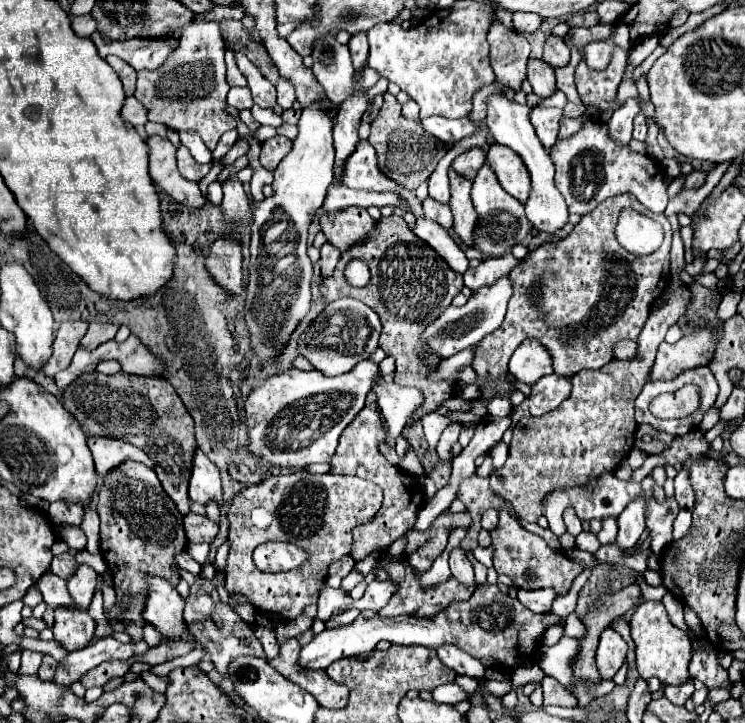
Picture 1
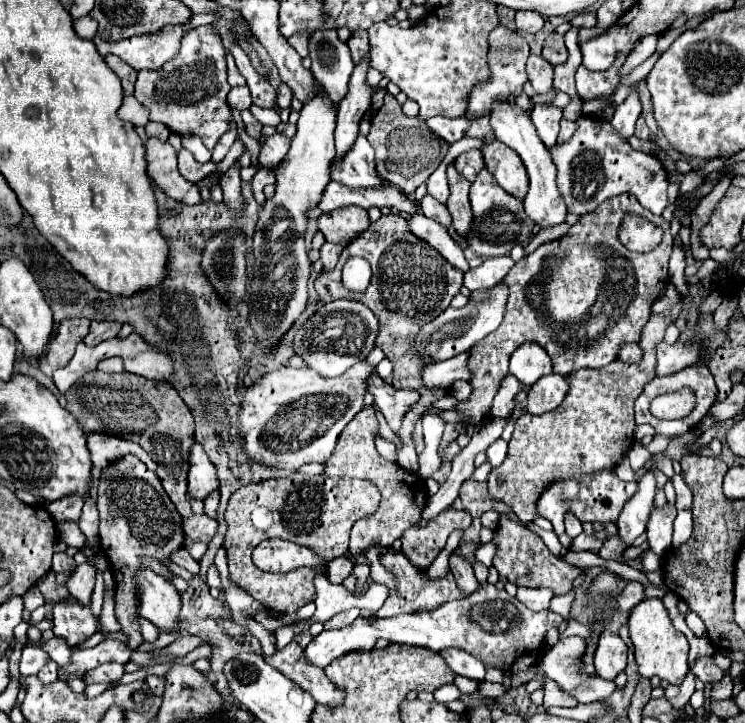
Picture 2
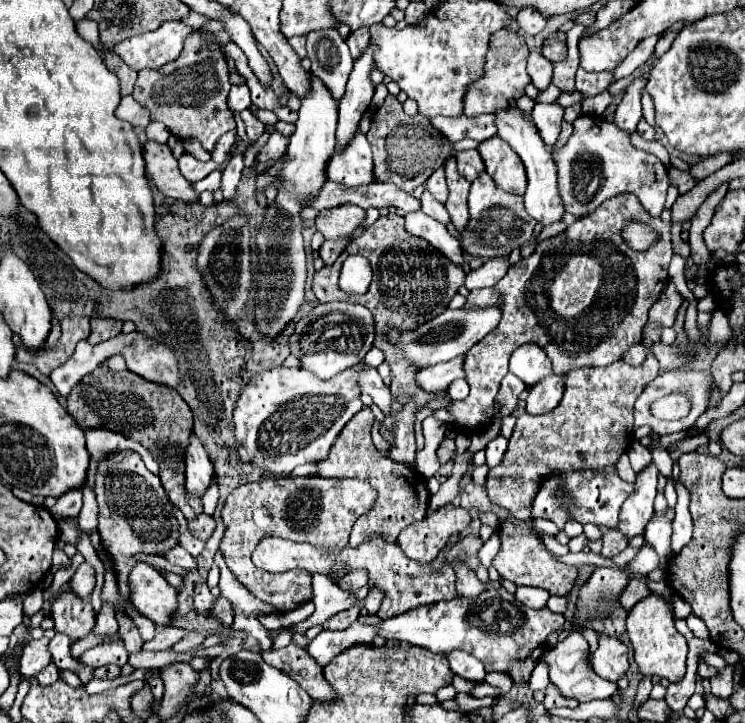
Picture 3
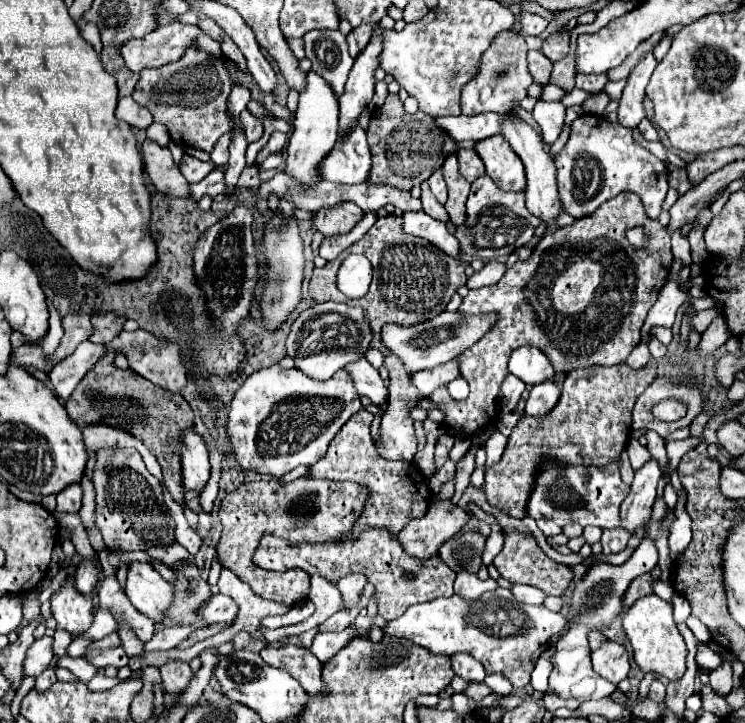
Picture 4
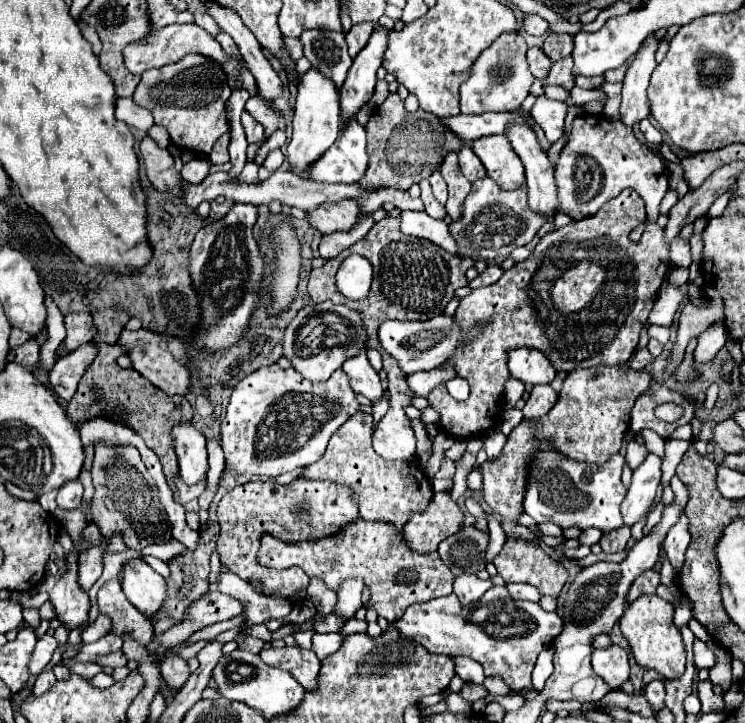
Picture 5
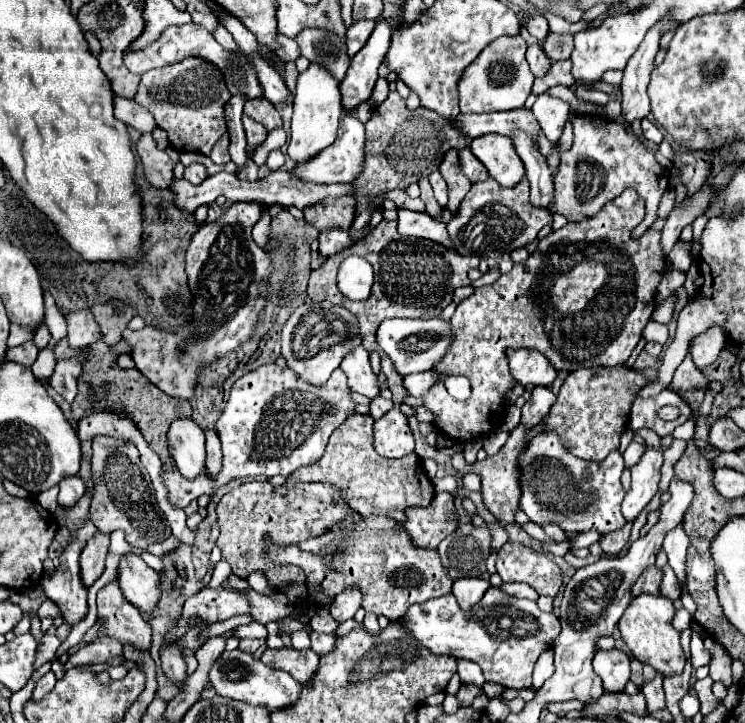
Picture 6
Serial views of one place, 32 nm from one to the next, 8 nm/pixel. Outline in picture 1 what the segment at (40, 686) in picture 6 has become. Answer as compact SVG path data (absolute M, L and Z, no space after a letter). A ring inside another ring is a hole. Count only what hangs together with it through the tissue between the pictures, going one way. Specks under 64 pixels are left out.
M44 656L44 662L42 662L40 670L38 670L38 678L42 678L44 682L52 682L56 668L58 668L58 662L54 658L50 658L50 656Z

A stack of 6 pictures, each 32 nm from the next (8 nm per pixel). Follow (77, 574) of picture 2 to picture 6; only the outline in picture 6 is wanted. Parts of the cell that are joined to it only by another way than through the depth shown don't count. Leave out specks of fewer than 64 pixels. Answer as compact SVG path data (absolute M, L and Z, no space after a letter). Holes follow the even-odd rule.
M96 532L84 546L80 554L80 572L86 588L90 588L102 576L104 562L108 556L108 546L110 546L110 534L106 532Z

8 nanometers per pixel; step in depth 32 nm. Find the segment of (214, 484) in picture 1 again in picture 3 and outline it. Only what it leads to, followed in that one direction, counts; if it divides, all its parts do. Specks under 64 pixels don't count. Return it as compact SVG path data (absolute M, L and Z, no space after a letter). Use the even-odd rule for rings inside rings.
M190 434L188 446L184 450L184 464L186 464L186 490L192 496L202 496L210 486L214 476L212 462L196 434Z

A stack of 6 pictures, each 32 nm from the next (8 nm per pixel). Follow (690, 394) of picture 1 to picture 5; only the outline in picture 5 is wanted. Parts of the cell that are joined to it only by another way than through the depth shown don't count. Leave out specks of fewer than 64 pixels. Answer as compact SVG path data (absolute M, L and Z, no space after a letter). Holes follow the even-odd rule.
M662 404L656 408L656 416L664 422L674 422L682 416L682 408L676 406L676 404Z

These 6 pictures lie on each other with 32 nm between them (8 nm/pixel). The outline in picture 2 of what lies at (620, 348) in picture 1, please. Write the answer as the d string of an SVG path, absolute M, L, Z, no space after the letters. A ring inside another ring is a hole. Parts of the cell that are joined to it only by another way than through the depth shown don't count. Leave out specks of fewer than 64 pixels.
M626 344L620 354L618 354L620 360L624 362L640 362L642 360L642 348L638 344Z

